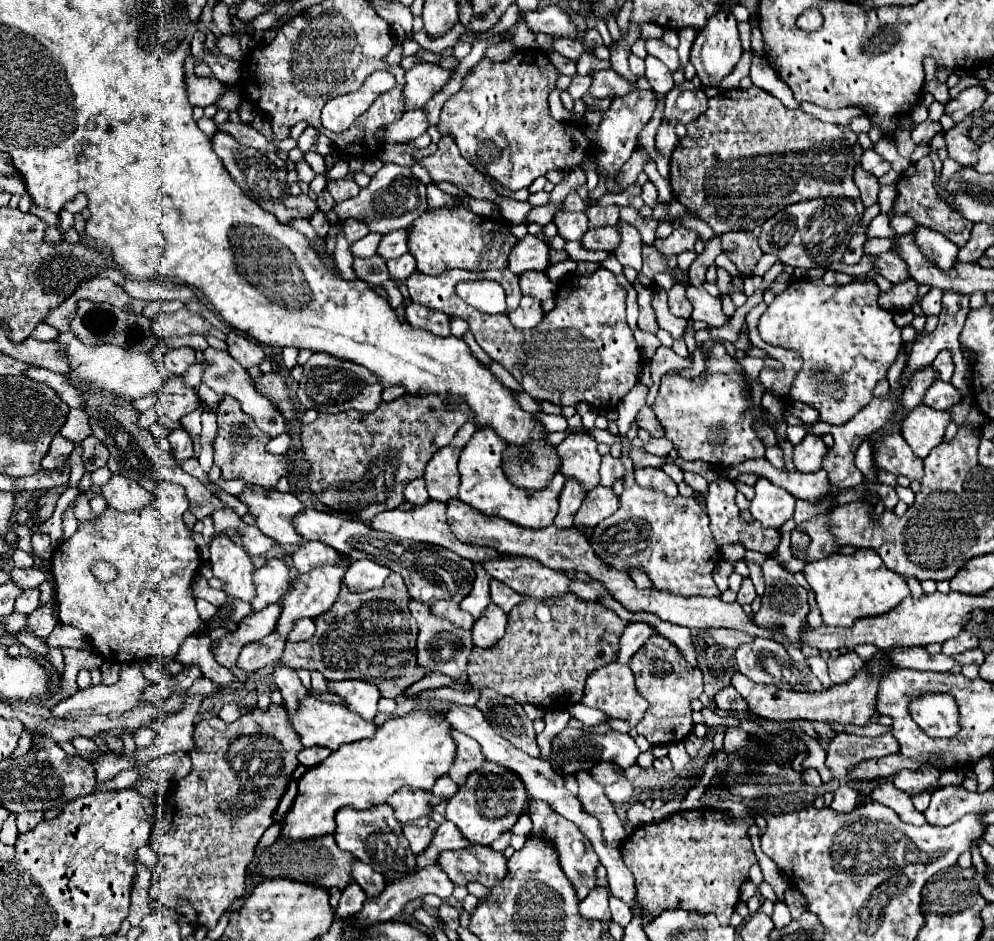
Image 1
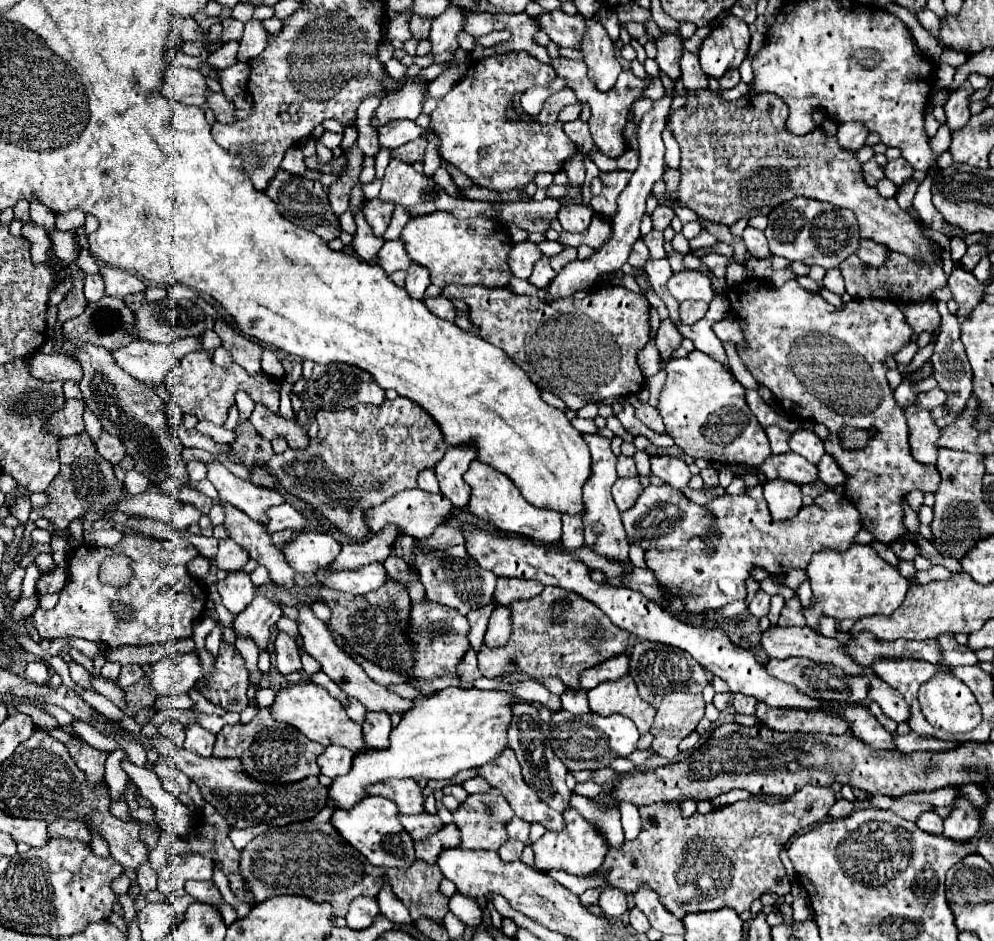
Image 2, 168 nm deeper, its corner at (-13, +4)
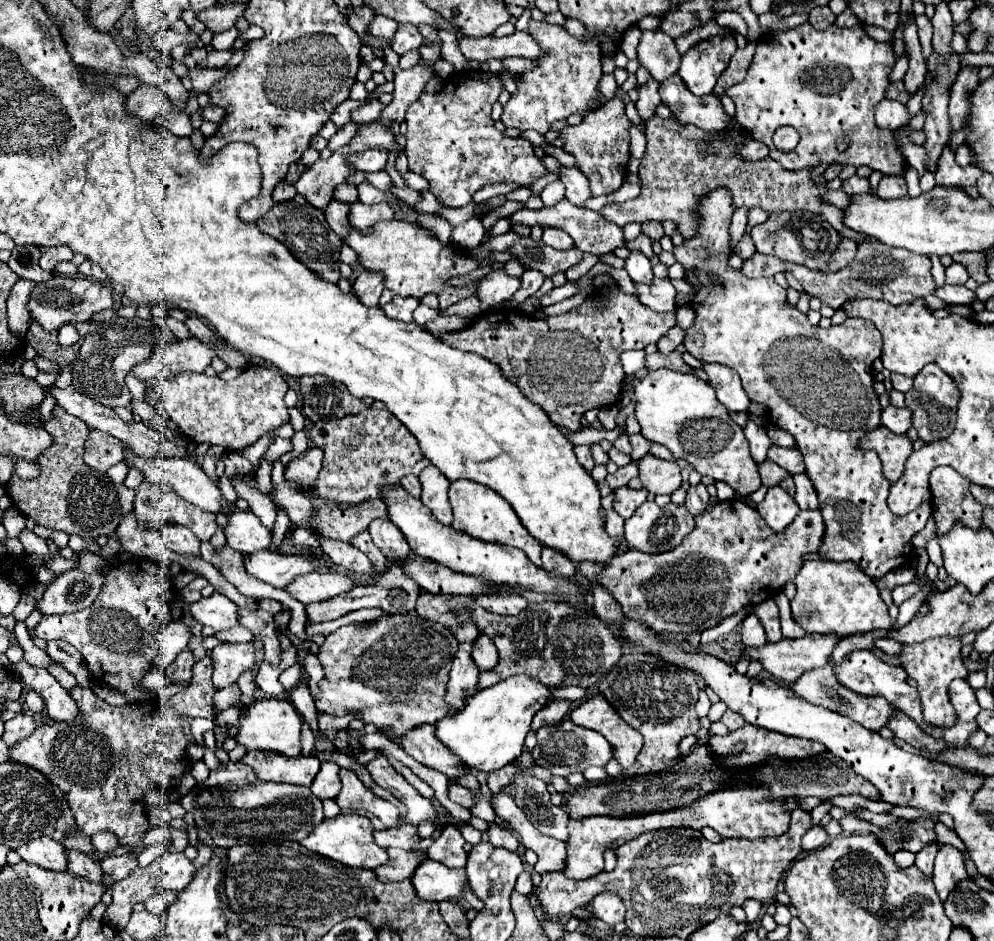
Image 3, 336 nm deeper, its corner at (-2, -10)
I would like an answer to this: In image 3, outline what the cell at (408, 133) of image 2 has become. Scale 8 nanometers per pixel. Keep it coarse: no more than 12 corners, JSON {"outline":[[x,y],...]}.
{"outline":[[367,150],[351,156],[361,172],[377,172],[385,166],[385,150]]}

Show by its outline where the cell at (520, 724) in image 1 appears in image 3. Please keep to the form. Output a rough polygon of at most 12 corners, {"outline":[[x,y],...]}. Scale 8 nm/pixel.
{"outline":[[523,752],[513,766],[515,804],[541,834],[567,840],[569,814],[551,804],[547,784],[533,776]]}

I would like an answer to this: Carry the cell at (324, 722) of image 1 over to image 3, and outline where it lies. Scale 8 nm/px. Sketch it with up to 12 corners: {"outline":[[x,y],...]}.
{"outline":[[255,700],[237,740],[247,750],[301,756],[301,714]]}

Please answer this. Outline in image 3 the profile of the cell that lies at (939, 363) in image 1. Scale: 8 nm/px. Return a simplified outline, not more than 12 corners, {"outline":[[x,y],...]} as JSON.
{"outline":[[927,364],[905,394],[925,442],[955,430],[959,390]]}

